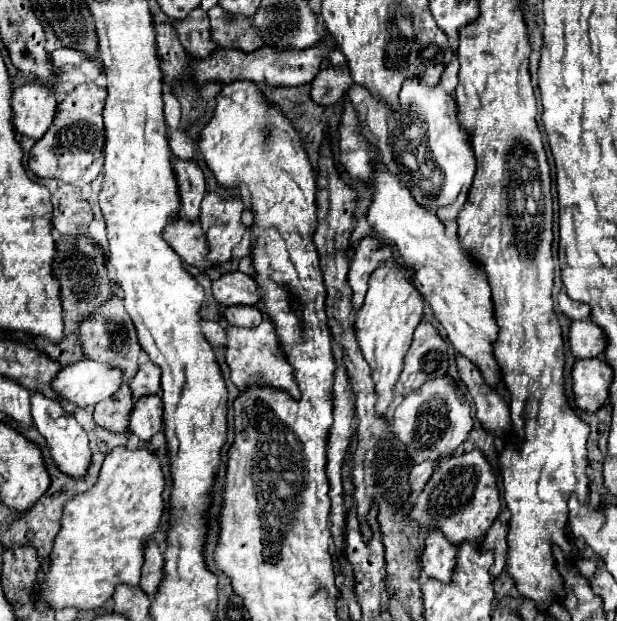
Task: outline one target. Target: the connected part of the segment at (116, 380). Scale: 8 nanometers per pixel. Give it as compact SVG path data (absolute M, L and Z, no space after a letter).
M80 359L78 363L66 365L52 381L52 387L64 405L90 407L114 395L120 389L122 379L124 377L118 367L108 367L108 363L96 363L92 359Z

